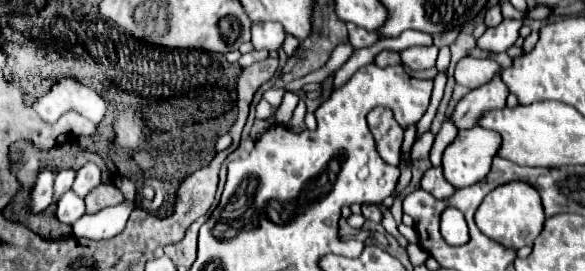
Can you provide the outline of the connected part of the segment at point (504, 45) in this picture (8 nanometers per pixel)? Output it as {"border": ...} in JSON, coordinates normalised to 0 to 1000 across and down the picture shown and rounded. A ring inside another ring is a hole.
{"border":[[[863,66],[850,103],[832,103],[832,118],[815,148],[815,177],[843,199],[867,192],[887,140],[891,96],[894,96],[891,74]]]}

